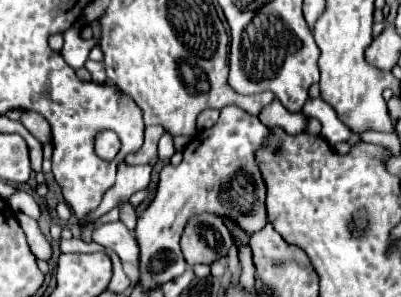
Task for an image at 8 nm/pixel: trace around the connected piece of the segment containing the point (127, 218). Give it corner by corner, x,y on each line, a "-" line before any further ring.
125,200
125,202
119,204
119,220
121,220
129,230
135,228
137,214
135,214
135,208
131,208
131,202
129,202
129,200

